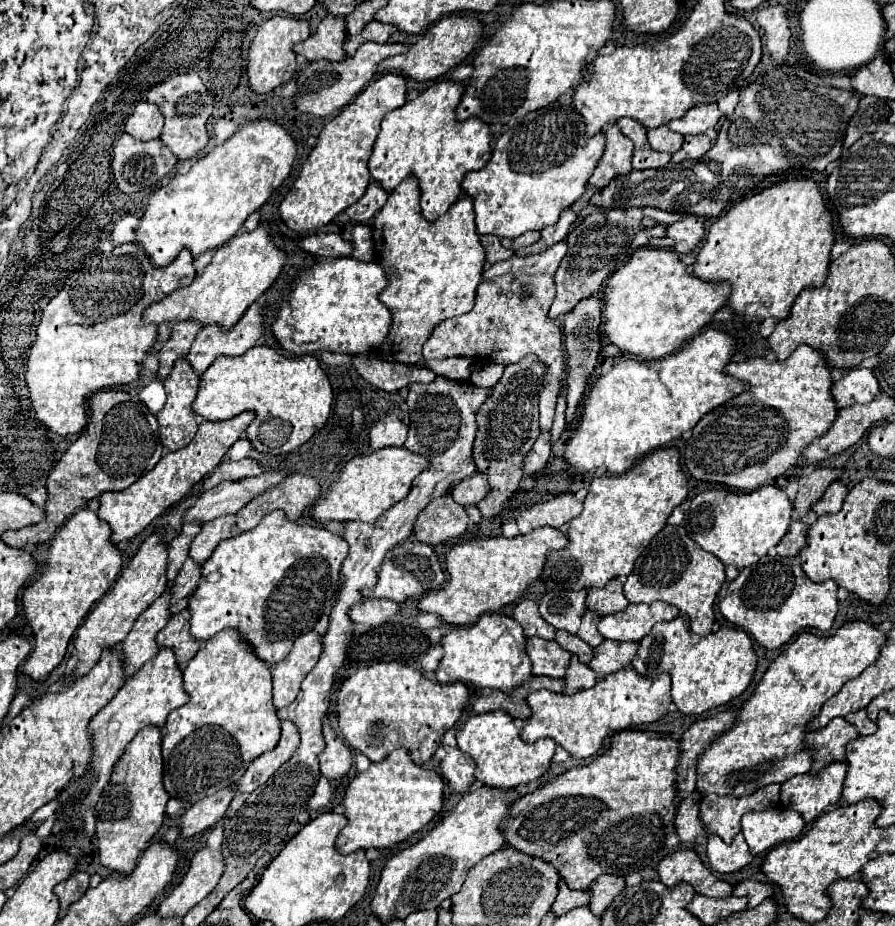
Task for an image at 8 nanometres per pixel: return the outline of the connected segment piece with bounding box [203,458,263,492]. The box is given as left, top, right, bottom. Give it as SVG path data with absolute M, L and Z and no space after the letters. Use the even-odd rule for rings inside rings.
M239 460L239 462L223 462L221 466L217 466L205 480L203 480L203 492L217 486L219 482L223 480L243 480L243 478L249 478L249 476L259 476L263 470L261 466L255 462L255 460Z

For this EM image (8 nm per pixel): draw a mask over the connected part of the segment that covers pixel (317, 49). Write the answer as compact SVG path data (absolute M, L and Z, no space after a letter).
M325 16L317 30L305 40L295 44L295 52L305 56L309 62L325 58L325 60L345 60L343 44L345 44L345 20Z

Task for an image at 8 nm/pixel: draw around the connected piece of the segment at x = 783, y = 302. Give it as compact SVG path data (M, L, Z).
M785 180L777 186L763 190L739 204L735 204L727 214L717 218L705 238L705 244L693 264L693 274L699 280L709 282L729 282L731 296L727 298L727 306L733 314L741 316L743 324L763 322L765 318L785 320L791 314L791 306L801 290L819 288L827 276L829 268L829 252L835 242L833 218L825 208L823 194L813 180Z

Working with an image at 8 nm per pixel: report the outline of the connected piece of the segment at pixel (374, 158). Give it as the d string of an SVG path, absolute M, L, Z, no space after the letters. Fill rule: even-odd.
M451 80L433 84L413 102L385 114L381 132L373 144L373 154L369 158L371 178L383 190L393 192L401 180L415 176L419 180L419 206L425 220L437 220L445 214L461 194L463 176L471 170L481 170L491 156L489 126L481 120L455 120L455 108L463 88L465 84Z

